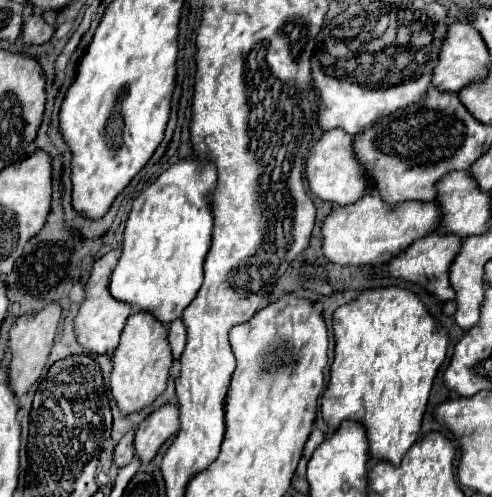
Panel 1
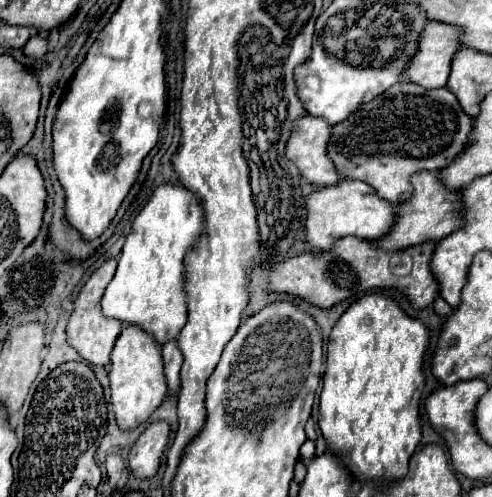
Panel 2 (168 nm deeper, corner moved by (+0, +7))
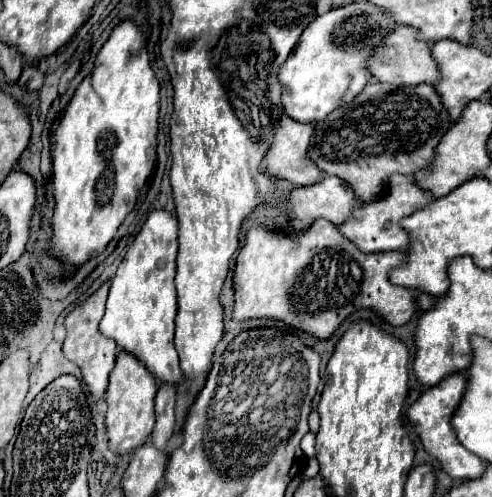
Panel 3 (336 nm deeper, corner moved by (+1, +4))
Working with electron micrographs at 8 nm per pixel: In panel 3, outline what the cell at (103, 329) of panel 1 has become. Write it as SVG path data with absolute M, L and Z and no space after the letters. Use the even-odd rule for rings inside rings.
M103 282L99 286L97 292L93 292L81 306L77 306L73 312L69 312L67 320L65 320L65 328L67 328L67 336L63 342L63 352L65 356L75 362L81 372L83 372L83 380L87 382L89 390L93 396L101 398L105 388L107 388L107 380L109 380L109 372L115 366L115 354L117 354L117 344L113 340L107 340L107 336L103 336L99 332L99 322L103 318L105 312L105 300L107 300L107 292L109 292L109 282Z

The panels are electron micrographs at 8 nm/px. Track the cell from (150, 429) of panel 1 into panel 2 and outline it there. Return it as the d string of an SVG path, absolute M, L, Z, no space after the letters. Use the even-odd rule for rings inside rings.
M162 421L148 425L148 429L138 437L128 455L128 467L138 479L148 479L156 475L156 471L160 469L162 455L168 447L168 437L170 427Z

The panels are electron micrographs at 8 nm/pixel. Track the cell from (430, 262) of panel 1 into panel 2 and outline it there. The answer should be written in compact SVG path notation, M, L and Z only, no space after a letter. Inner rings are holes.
M358 237L336 239L330 251L302 253L288 257L286 261L274 265L268 273L268 293L290 293L314 307L332 309L340 301L366 293L372 289L398 289L402 291L414 309L424 309L432 305L438 297L438 283L430 273L430 257L434 243L422 243L400 251L388 252L374 249L368 241Z

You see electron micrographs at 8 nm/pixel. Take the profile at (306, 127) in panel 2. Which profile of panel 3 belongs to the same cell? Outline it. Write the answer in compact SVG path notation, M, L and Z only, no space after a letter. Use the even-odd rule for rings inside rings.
M287 114L281 116L279 120L279 128L275 130L275 136L273 136L273 142L267 150L267 156L263 160L263 172L271 172L273 176L277 178L285 178L297 186L309 186L309 184L315 184L323 178L323 172L319 170L319 166L309 160L307 156L307 148L309 148L309 142L311 142L311 132L313 132L313 124L301 124L293 118L289 118Z

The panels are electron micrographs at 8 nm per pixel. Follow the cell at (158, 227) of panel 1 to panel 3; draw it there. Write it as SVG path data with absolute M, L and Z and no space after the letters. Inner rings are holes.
M153 210L141 232L135 236L125 258L121 260L115 278L111 280L101 332L113 338L121 350L135 354L159 382L179 382L179 356L173 346L175 336L175 258L177 258L179 222L167 210Z

